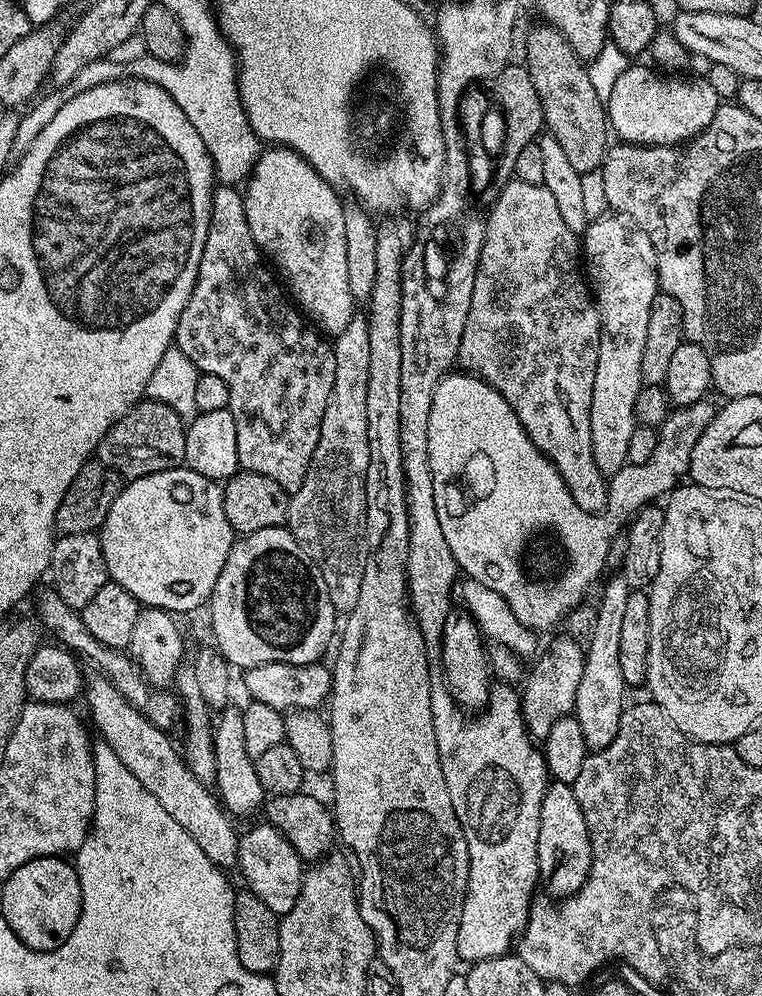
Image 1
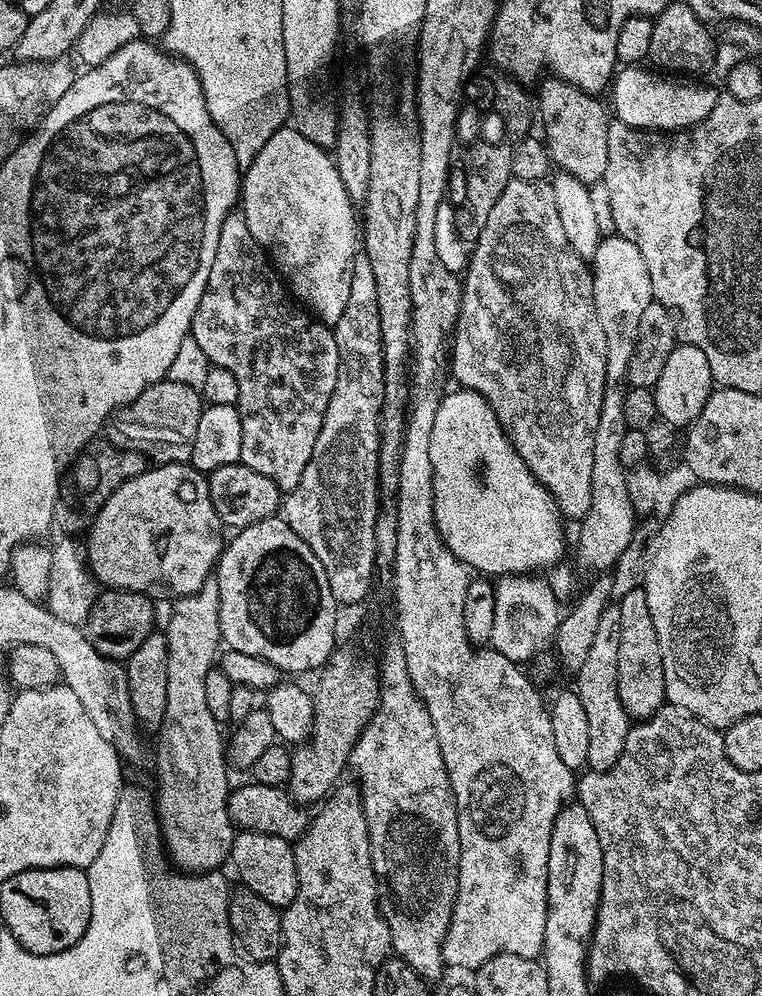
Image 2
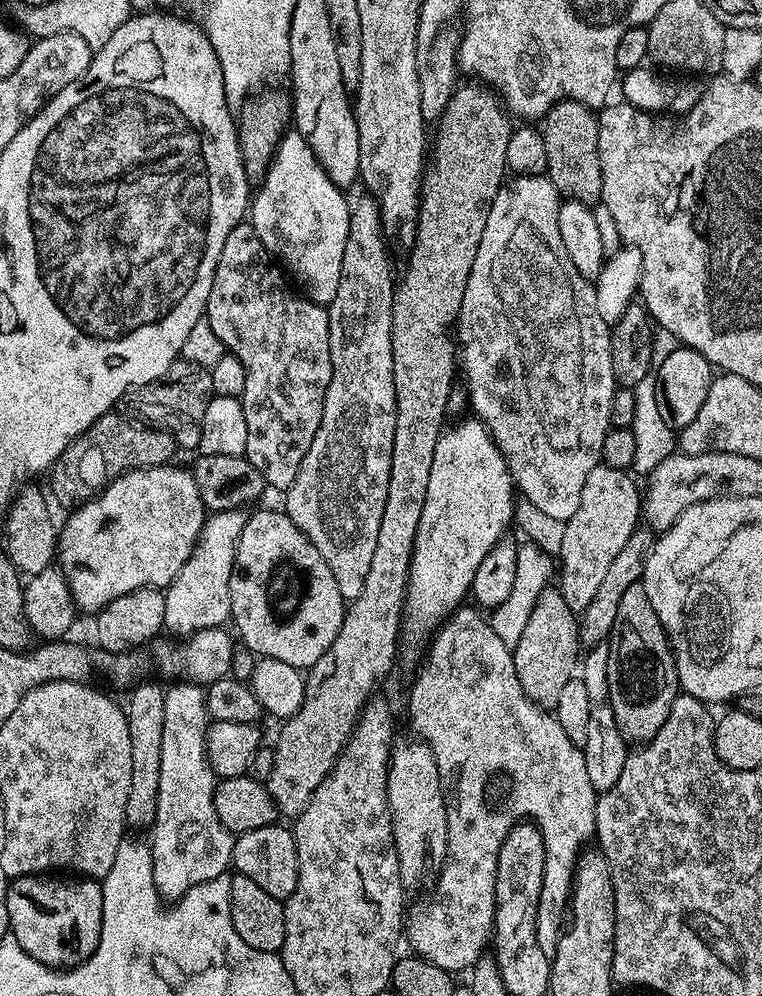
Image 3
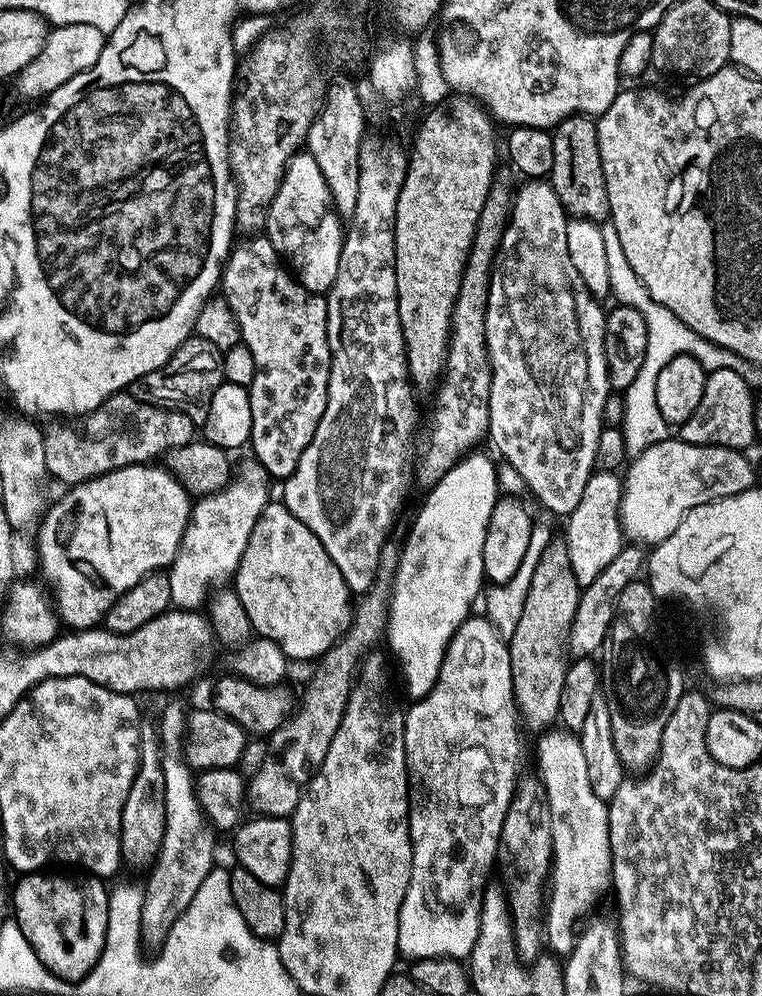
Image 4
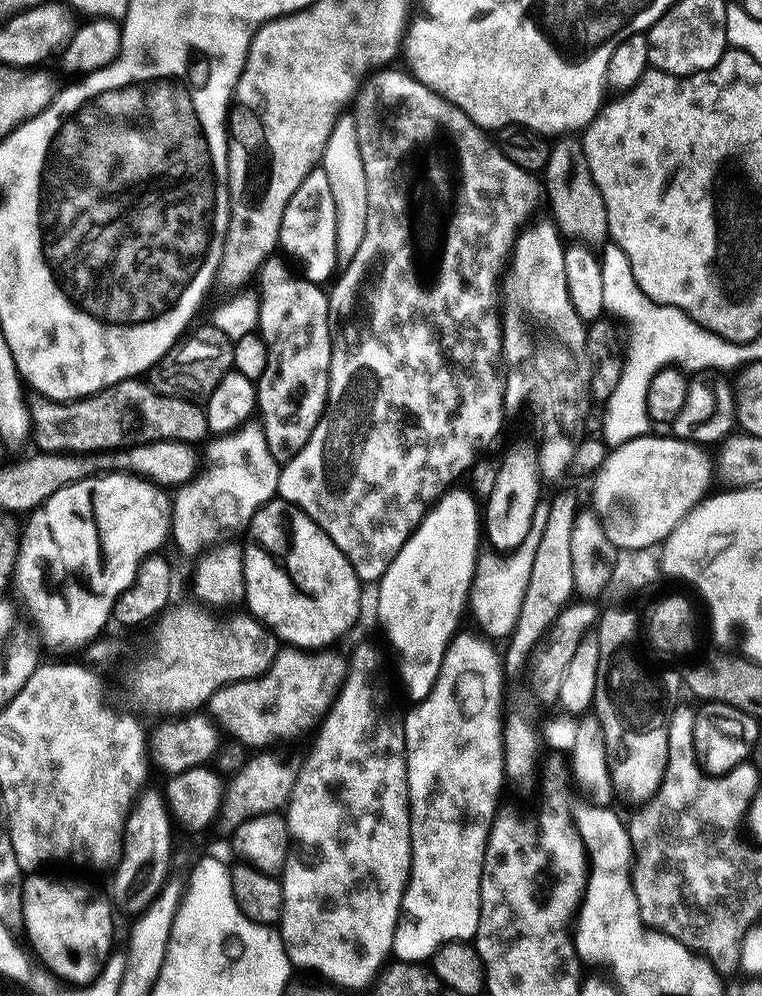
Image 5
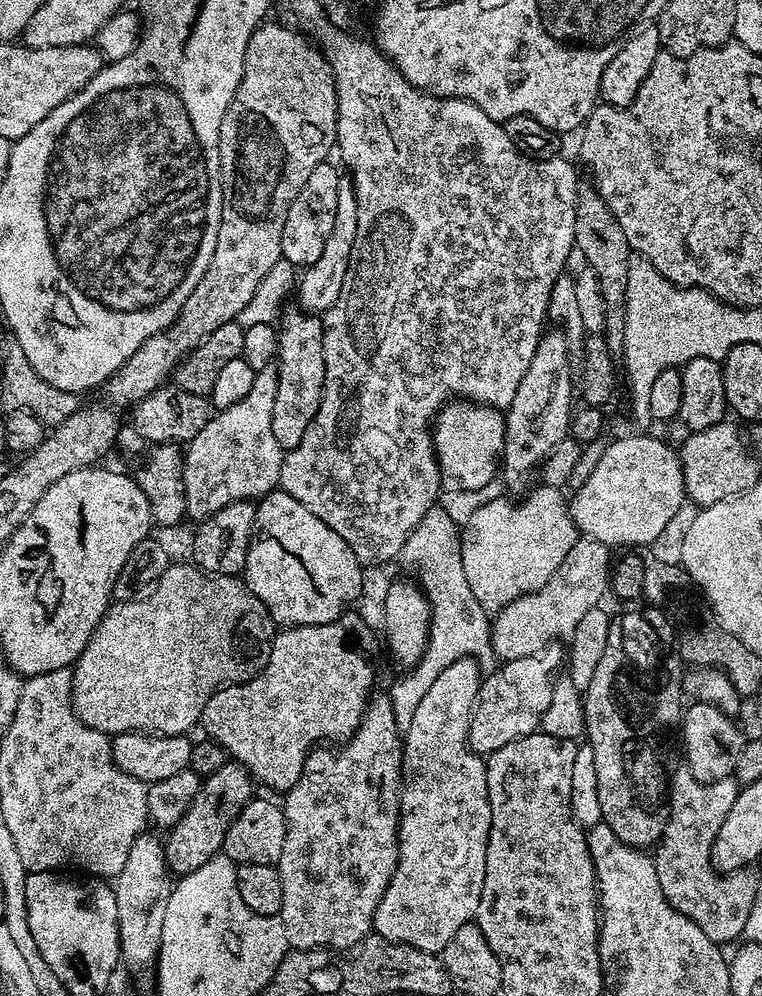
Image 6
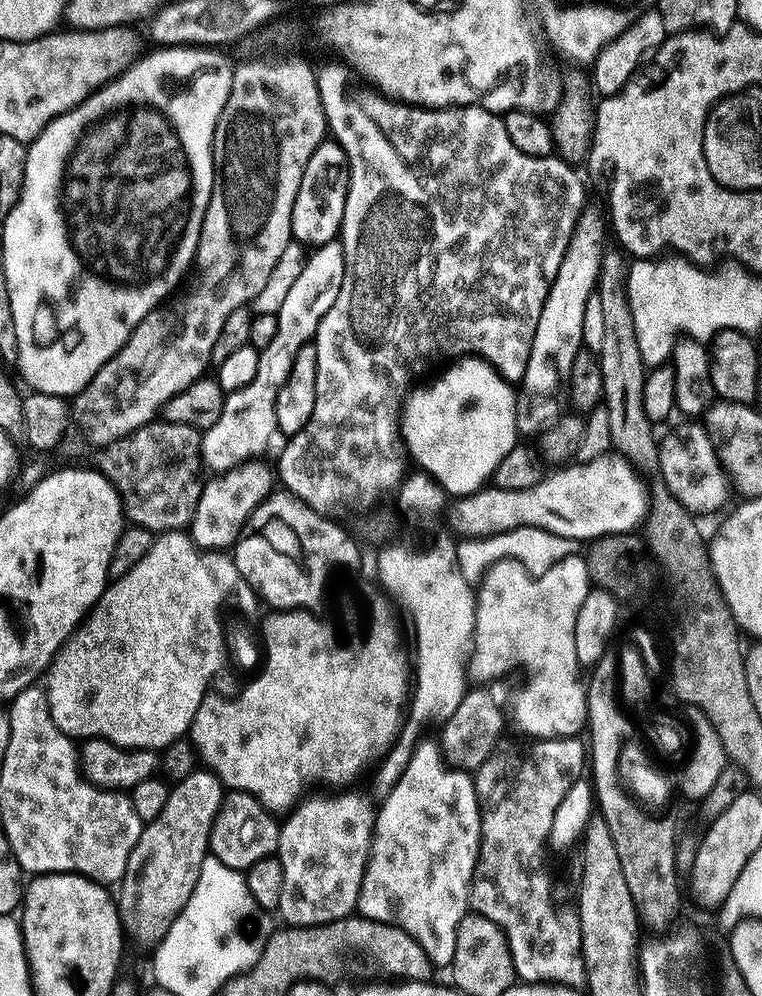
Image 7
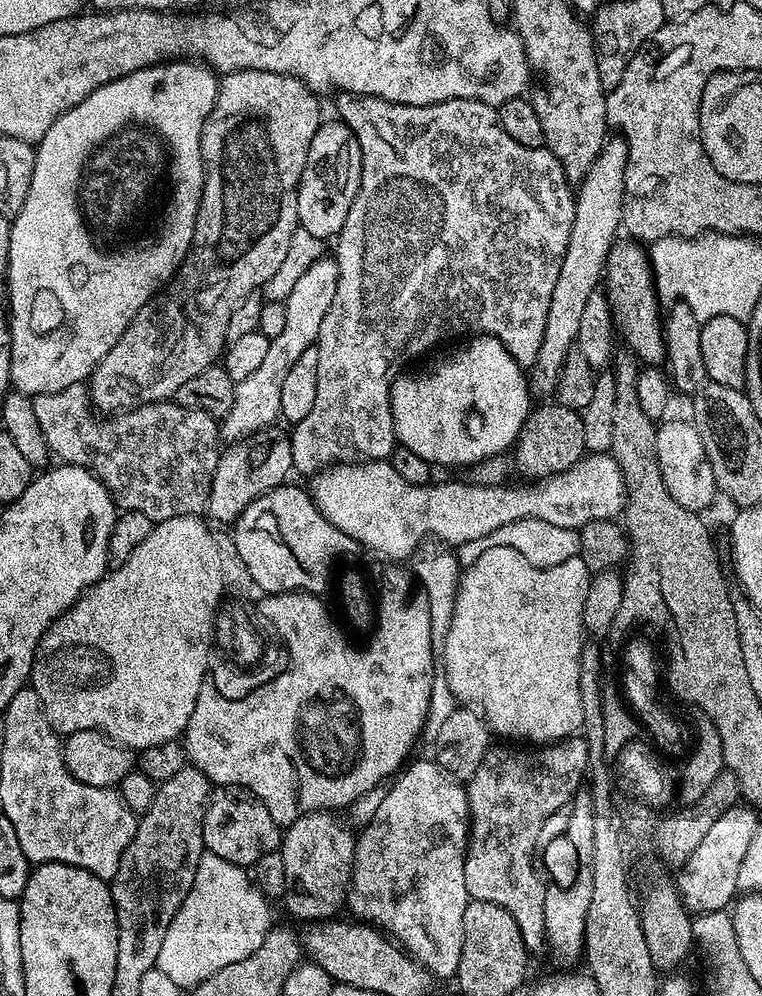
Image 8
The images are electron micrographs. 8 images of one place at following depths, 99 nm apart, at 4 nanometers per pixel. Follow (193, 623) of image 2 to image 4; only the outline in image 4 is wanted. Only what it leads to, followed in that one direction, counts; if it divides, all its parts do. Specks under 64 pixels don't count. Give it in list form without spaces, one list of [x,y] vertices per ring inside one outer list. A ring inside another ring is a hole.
[[[255,458],[247,459],[238,464],[224,488],[209,496],[199,497],[193,503],[192,517],[188,519],[180,551],[166,572],[170,578],[170,598],[177,609],[199,609],[209,599],[210,589],[224,582],[219,580],[227,576],[228,579],[235,577],[240,567],[240,559],[246,550],[246,542],[250,542],[256,520],[270,502],[268,471]],[[168,708],[160,716],[162,761],[165,772],[165,837],[161,850],[151,865],[148,885],[142,889],[142,903],[138,908],[140,939],[153,950],[159,949],[170,934],[176,919],[190,906],[198,886],[212,873],[216,856],[216,836],[211,824],[204,819],[204,811],[196,801],[193,769],[189,768],[178,747],[186,734],[185,709]]]

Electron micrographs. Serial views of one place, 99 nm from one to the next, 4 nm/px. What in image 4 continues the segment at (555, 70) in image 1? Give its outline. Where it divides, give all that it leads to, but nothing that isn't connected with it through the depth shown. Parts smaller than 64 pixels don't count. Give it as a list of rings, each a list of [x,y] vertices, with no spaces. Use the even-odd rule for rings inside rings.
[[[579,114],[556,125],[552,132],[554,166],[550,183],[562,202],[565,213],[577,220],[603,222],[609,219],[606,178],[602,174],[602,158],[598,150],[596,120]]]

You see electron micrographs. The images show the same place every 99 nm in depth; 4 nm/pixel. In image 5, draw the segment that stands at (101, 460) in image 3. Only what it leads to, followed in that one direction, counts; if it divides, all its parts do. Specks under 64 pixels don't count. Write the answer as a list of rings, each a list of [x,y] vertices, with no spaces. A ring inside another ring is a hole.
[[[140,378],[123,380],[80,400],[65,402],[36,394],[28,400],[28,414],[32,419],[30,436],[33,441],[36,439],[40,452],[65,454],[110,452],[129,444],[159,440],[177,440],[196,446],[209,435],[207,411],[196,404],[199,403],[195,399],[180,394],[167,396],[155,392],[151,383]]]

